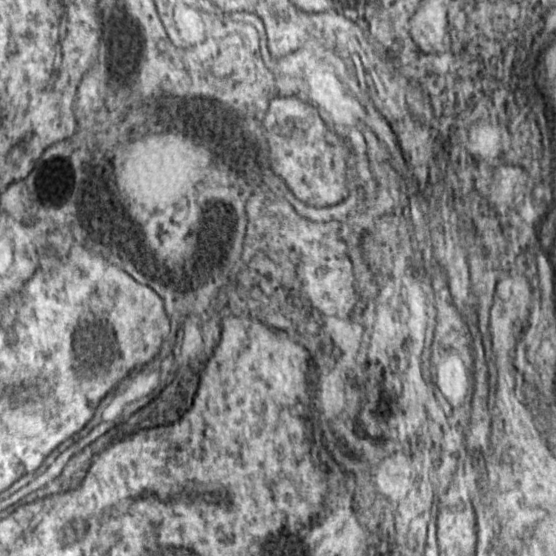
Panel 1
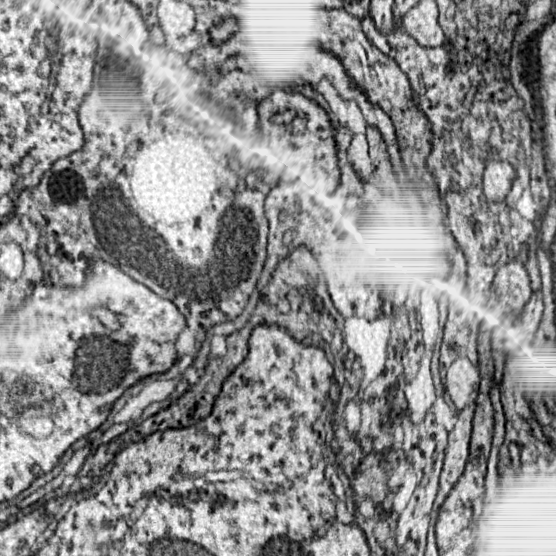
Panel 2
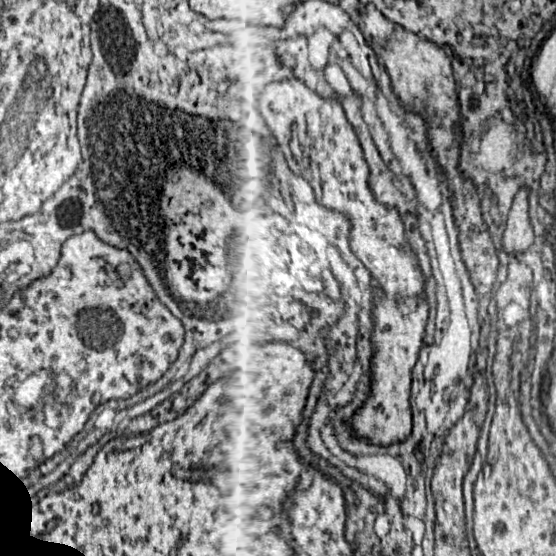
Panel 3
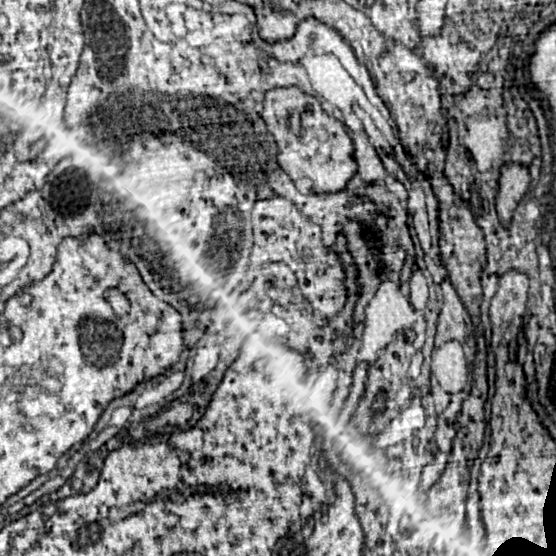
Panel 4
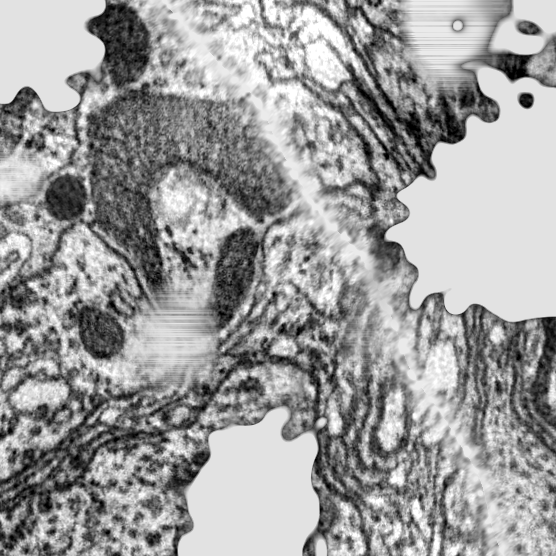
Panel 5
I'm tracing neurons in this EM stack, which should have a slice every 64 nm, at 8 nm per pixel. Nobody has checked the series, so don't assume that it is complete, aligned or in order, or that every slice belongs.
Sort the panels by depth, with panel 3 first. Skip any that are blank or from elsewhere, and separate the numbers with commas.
3, 5, 4, 1, 2

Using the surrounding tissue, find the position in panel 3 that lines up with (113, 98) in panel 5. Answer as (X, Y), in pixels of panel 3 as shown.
(112, 104)

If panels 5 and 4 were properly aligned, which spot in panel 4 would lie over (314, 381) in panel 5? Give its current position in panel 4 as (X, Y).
(299, 366)

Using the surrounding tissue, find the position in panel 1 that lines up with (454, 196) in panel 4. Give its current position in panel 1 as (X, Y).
(455, 202)

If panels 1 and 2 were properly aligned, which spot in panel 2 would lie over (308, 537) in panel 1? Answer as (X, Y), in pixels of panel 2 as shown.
(308, 549)

